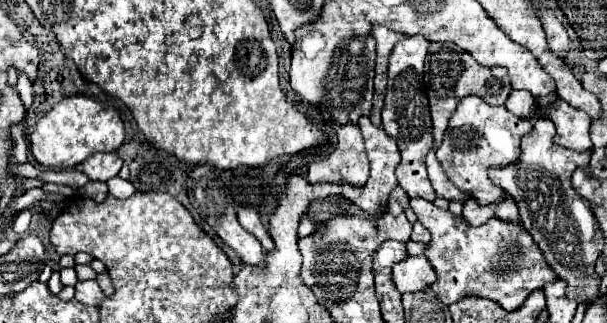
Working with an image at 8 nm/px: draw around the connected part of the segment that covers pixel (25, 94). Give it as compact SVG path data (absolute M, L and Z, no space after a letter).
M23 72L18 73L16 89L25 106L26 111L28 111L33 102L35 93L33 92L32 83L30 82L27 75L23 74Z

